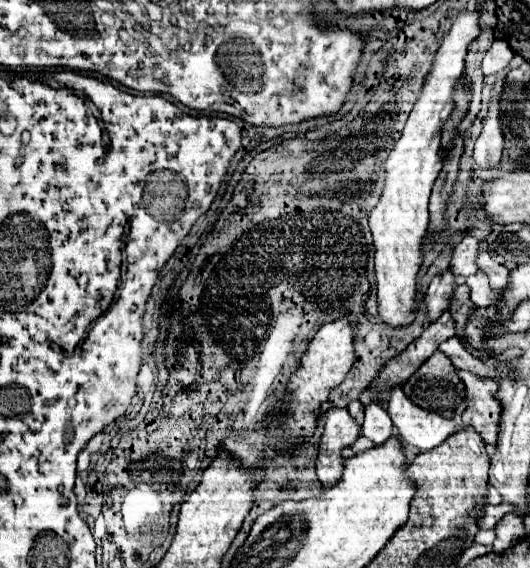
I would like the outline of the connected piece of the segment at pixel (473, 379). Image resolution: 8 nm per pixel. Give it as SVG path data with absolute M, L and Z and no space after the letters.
M459 370L465 390L467 390L467 410L463 412L463 424L471 426L481 432L483 440L487 444L497 442L497 430L499 430L499 402L491 396L497 390L497 382L489 378L481 378L469 370Z

